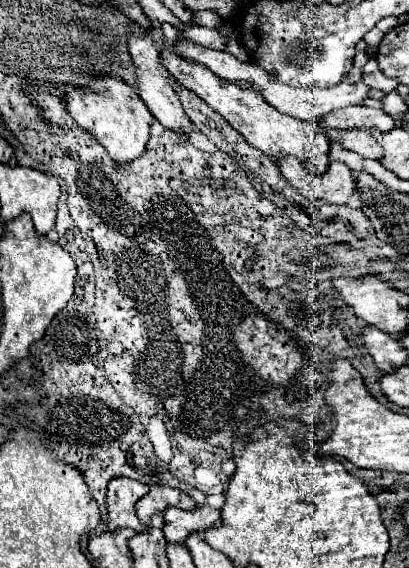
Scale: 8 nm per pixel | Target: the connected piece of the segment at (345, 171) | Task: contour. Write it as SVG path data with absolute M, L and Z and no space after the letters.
M282 159L280 171L290 181L290 185L310 201L320 199L330 205L348 205L356 189L350 167L338 161L332 161L326 175L322 177L308 175L308 171L304 171L296 159Z

